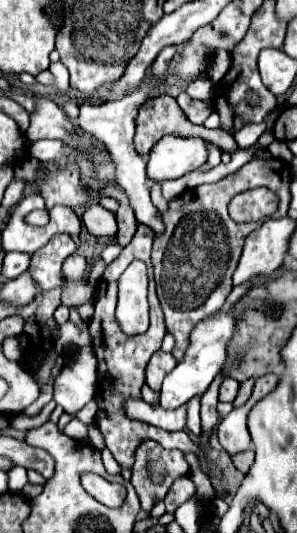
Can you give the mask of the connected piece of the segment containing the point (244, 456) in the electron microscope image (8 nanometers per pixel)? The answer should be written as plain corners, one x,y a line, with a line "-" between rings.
253,450
237,452
237,454
233,454
233,456
231,456
231,460
233,460
233,466
235,466
237,470
241,470
243,474
245,474
245,472
247,472
247,468
253,464
253,458
255,458
255,452
253,452

